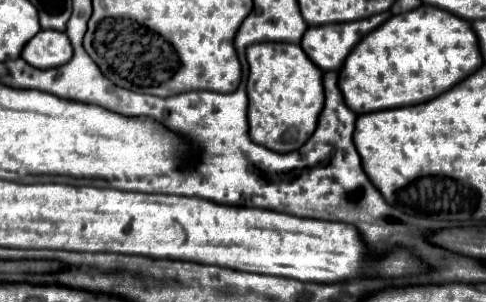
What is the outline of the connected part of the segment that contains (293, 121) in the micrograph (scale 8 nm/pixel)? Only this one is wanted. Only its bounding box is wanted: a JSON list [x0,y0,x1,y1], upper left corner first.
[246,43,324,153]

